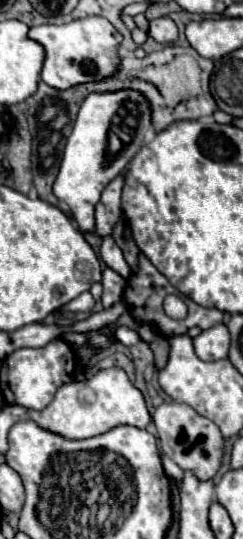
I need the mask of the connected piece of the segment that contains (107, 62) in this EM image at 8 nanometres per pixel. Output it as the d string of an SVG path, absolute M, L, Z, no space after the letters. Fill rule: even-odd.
M87 16L81 20L73 20L63 26L43 24L43 26L31 26L27 38L35 40L45 50L41 80L57 90L71 88L79 82L91 82L107 78L115 72L117 58L109 56L109 50L115 50L121 42L121 34L111 26L109 20L101 16Z

